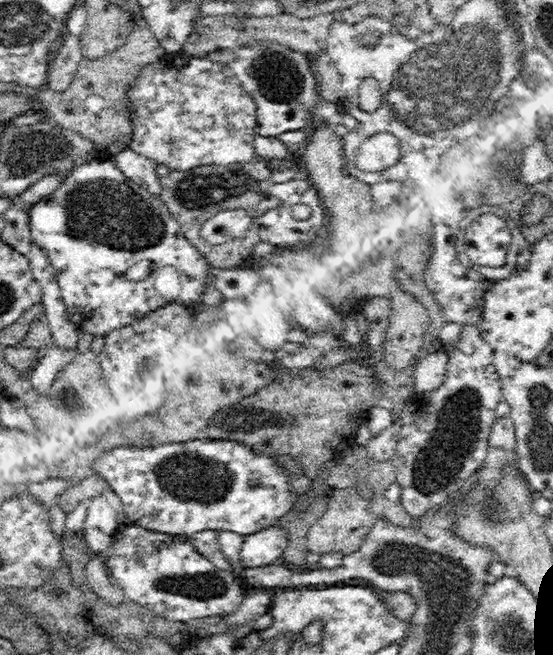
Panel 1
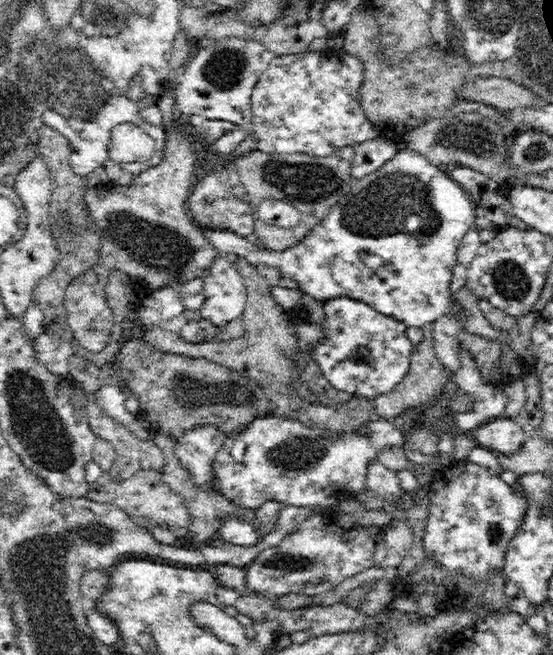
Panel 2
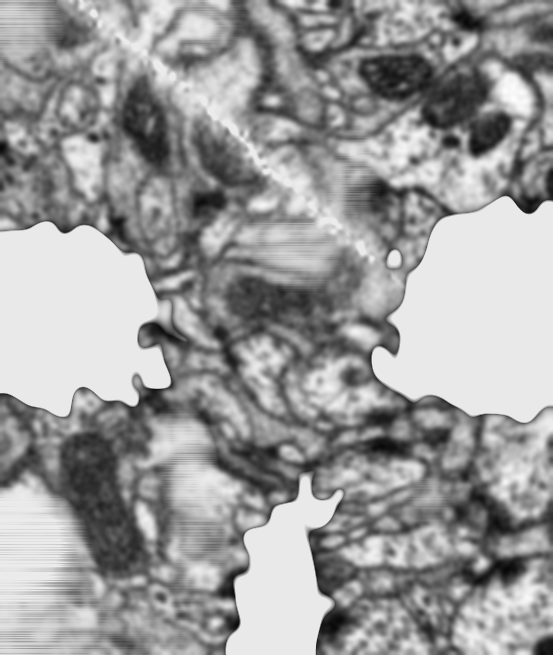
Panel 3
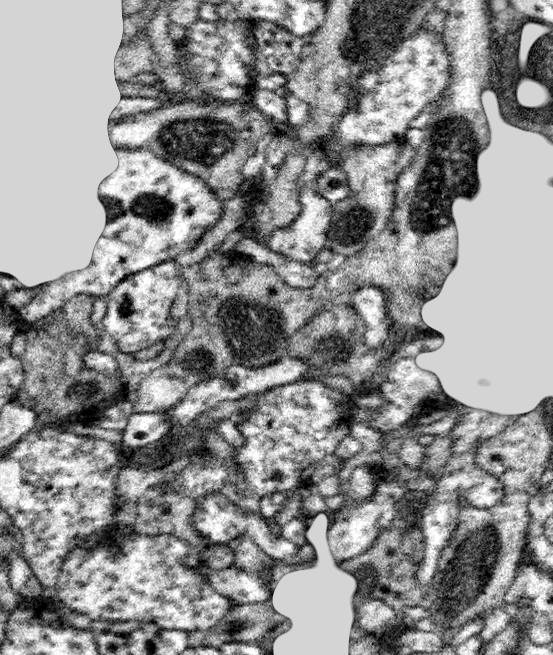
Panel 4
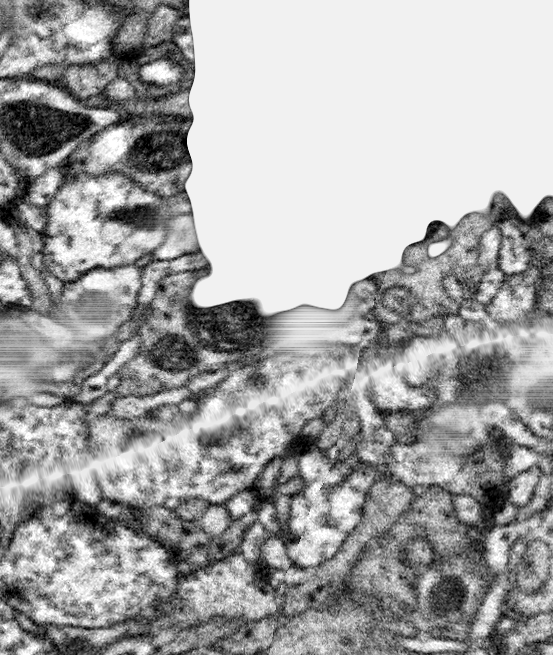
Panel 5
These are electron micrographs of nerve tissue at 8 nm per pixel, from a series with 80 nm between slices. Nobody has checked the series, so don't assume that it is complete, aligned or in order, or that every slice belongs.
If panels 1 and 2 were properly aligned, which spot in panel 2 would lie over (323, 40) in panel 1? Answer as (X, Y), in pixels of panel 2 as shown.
(181, 29)

